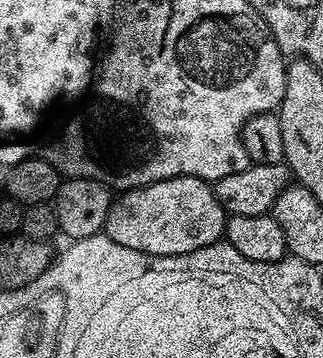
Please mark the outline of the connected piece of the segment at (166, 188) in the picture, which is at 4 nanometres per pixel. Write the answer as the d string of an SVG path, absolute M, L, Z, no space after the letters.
M180 175L149 183L146 187L131 187L122 190L118 195L121 196L118 199L116 196L110 202L103 233L108 239L115 241L115 245L123 245L123 249L135 249L148 255L182 255L212 243L222 242L227 212L219 205L212 186L206 180Z

